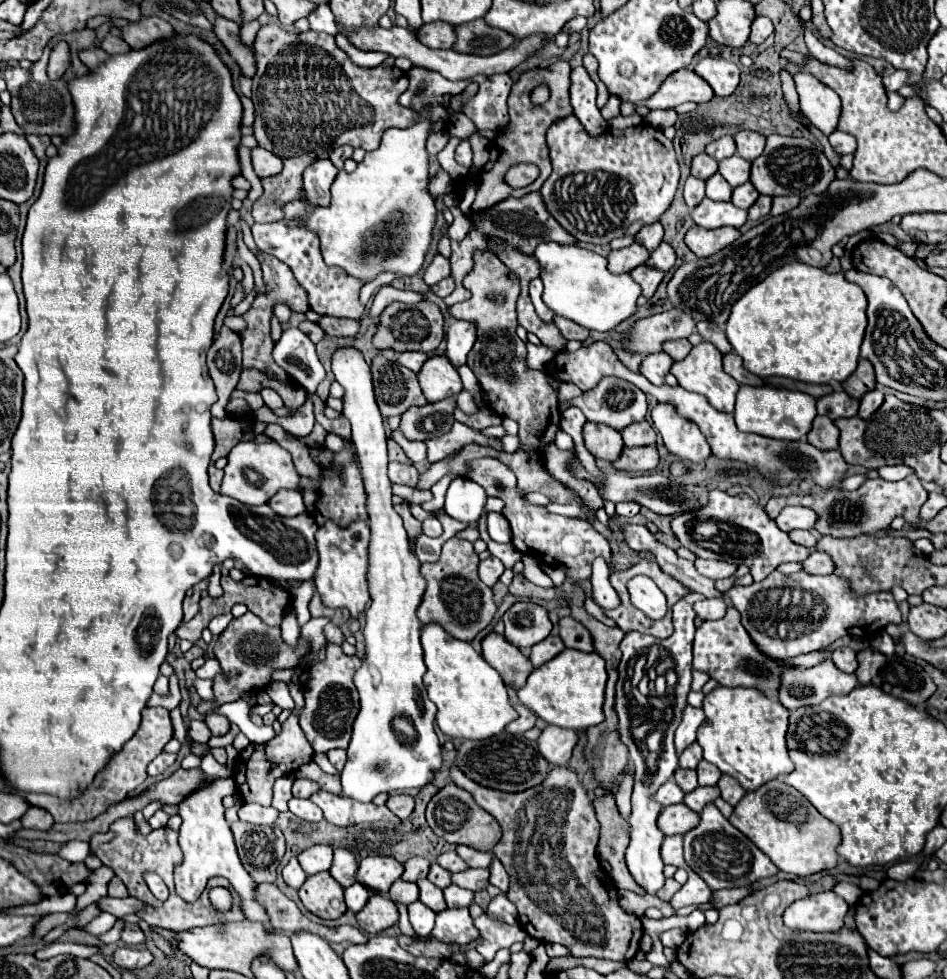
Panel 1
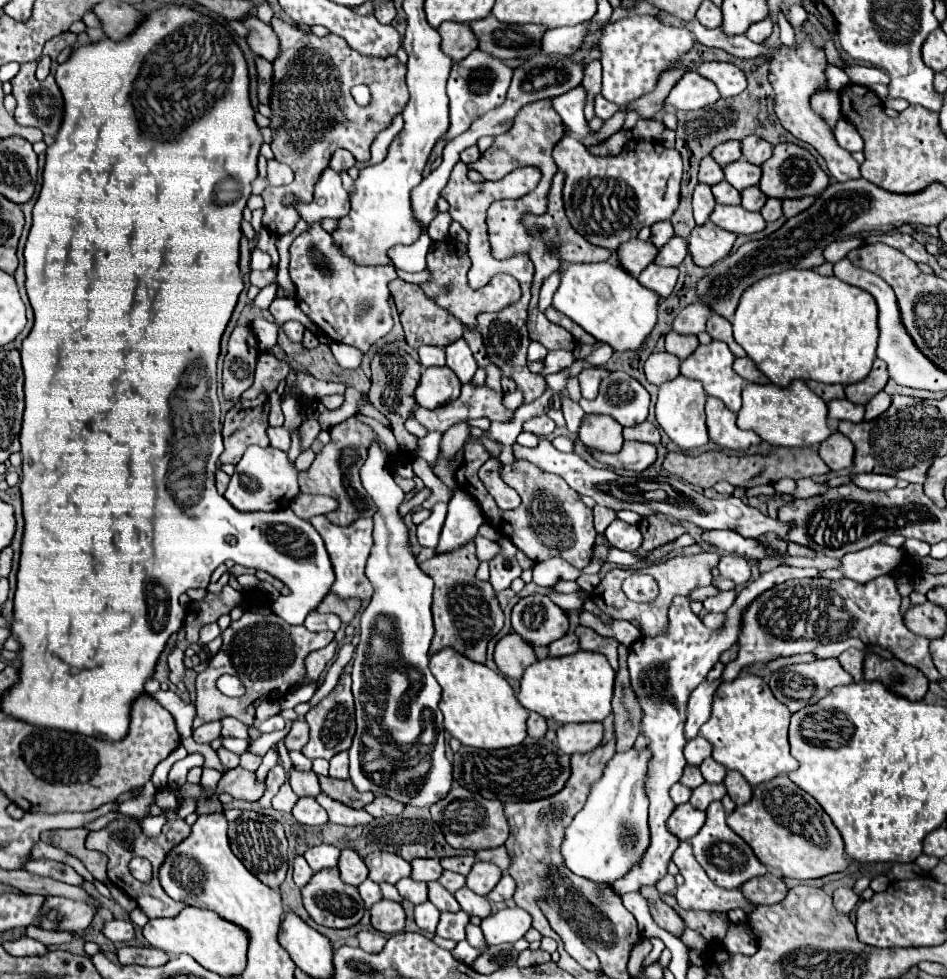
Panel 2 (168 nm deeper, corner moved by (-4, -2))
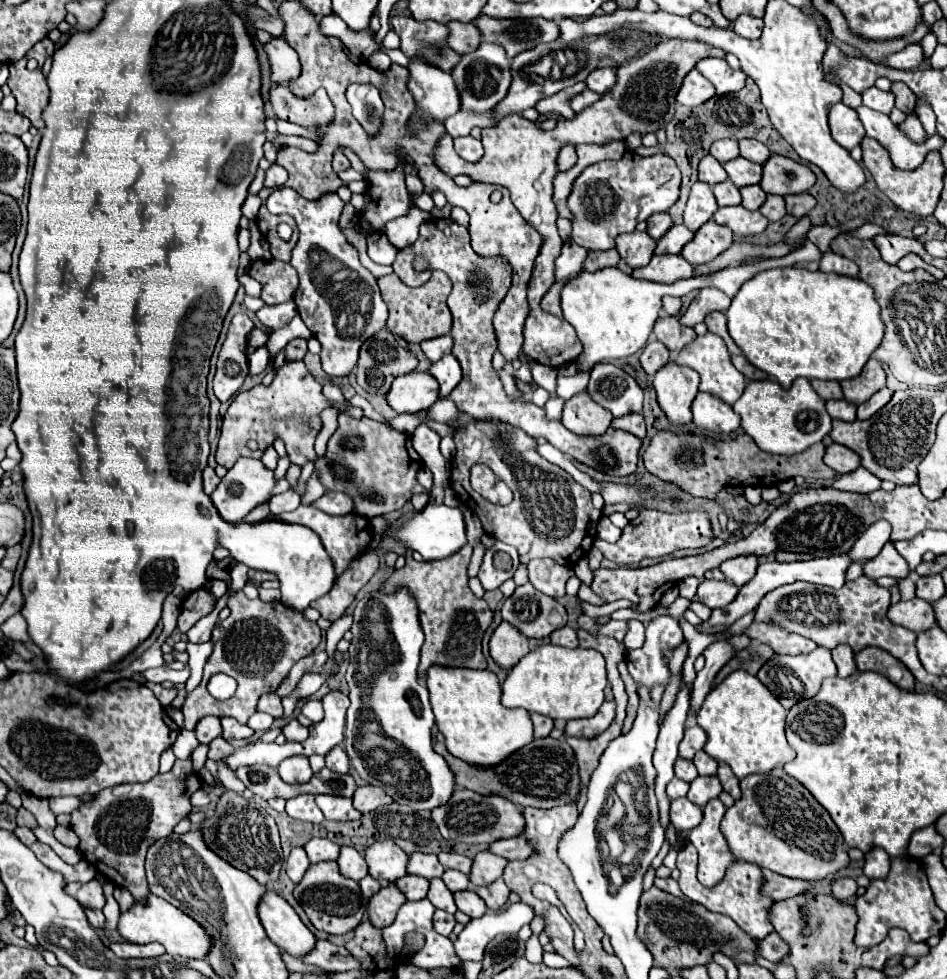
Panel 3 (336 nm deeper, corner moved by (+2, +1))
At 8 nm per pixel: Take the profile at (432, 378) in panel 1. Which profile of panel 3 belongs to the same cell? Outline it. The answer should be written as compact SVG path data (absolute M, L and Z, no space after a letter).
M418 371L396 377L390 391L386 393L386 401L396 413L428 411L436 399L436 381L432 375Z

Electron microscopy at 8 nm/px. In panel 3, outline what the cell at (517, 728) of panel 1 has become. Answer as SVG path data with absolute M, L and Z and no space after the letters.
M532 713L532 723L534 723L534 737L548 737L554 727L554 721L550 717L536 715L536 713Z

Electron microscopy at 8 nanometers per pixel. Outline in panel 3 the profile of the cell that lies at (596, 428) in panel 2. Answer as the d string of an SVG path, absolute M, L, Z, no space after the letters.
M582 391L570 397L564 405L562 423L578 435L602 435L610 427L612 415L604 411L598 403L592 401L592 397Z

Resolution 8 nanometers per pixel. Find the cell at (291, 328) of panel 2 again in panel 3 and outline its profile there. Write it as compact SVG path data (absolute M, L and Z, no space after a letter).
M286 301L280 305L264 305L262 309L256 311L256 317L260 319L260 323L272 331L288 325L294 315L296 315L296 303L294 301Z

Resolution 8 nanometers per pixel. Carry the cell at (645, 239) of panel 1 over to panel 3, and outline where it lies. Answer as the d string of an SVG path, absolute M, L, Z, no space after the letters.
M656 213L656 215L652 215L652 217L648 219L648 235L658 241L658 239L662 239L664 233L668 233L668 229L670 229L672 225L674 225L674 223L672 223L672 219L670 219L668 213Z

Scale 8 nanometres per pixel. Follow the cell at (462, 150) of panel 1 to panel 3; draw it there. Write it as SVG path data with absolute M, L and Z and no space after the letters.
M472 135L456 137L456 139L454 139L454 149L456 149L456 153L458 153L464 161L468 161L468 163L476 163L476 161L482 159L482 155L484 155L482 141L480 141L480 139L474 139Z

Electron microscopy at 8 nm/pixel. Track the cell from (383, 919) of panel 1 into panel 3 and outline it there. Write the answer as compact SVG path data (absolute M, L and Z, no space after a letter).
M390 883L388 887L382 887L368 903L368 915L372 925L378 929L392 925L396 919L396 911L404 901L406 901L404 893L398 887L394 887L394 883Z

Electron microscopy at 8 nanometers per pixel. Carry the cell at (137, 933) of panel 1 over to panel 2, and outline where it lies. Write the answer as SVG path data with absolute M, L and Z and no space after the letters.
M112 920L102 930L112 942L128 942L134 938L134 926L126 920Z

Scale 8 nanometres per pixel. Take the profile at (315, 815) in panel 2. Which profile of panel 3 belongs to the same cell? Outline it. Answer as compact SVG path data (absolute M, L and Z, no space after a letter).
M298 795L294 799L288 799L286 801L286 813L292 819L300 819L300 821L310 821L310 823L322 823L324 821L322 811L314 803L314 795Z

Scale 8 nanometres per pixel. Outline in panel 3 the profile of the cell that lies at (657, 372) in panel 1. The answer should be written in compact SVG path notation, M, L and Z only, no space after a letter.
M650 341L650 343L644 347L642 355L640 355L640 363L642 363L642 367L644 367L644 371L646 371L648 375L654 375L654 373L656 373L660 367L664 367L668 361L670 361L670 351L668 351L666 345L660 343L660 341Z

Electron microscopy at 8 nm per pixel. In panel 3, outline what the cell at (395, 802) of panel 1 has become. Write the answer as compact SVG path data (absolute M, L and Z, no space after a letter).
M362 785L354 791L354 807L360 809L362 813L370 813L374 811L376 807L380 805L388 805L392 803L392 797L380 789L380 787L374 787L374 785Z

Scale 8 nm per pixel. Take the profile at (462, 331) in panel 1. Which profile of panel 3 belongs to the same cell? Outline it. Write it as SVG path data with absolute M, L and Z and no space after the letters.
M444 355L440 361L432 363L430 371L428 371L436 381L438 381L438 395L440 397L448 397L450 391L460 383L462 379L462 371L460 371L460 363L456 363L456 357Z

